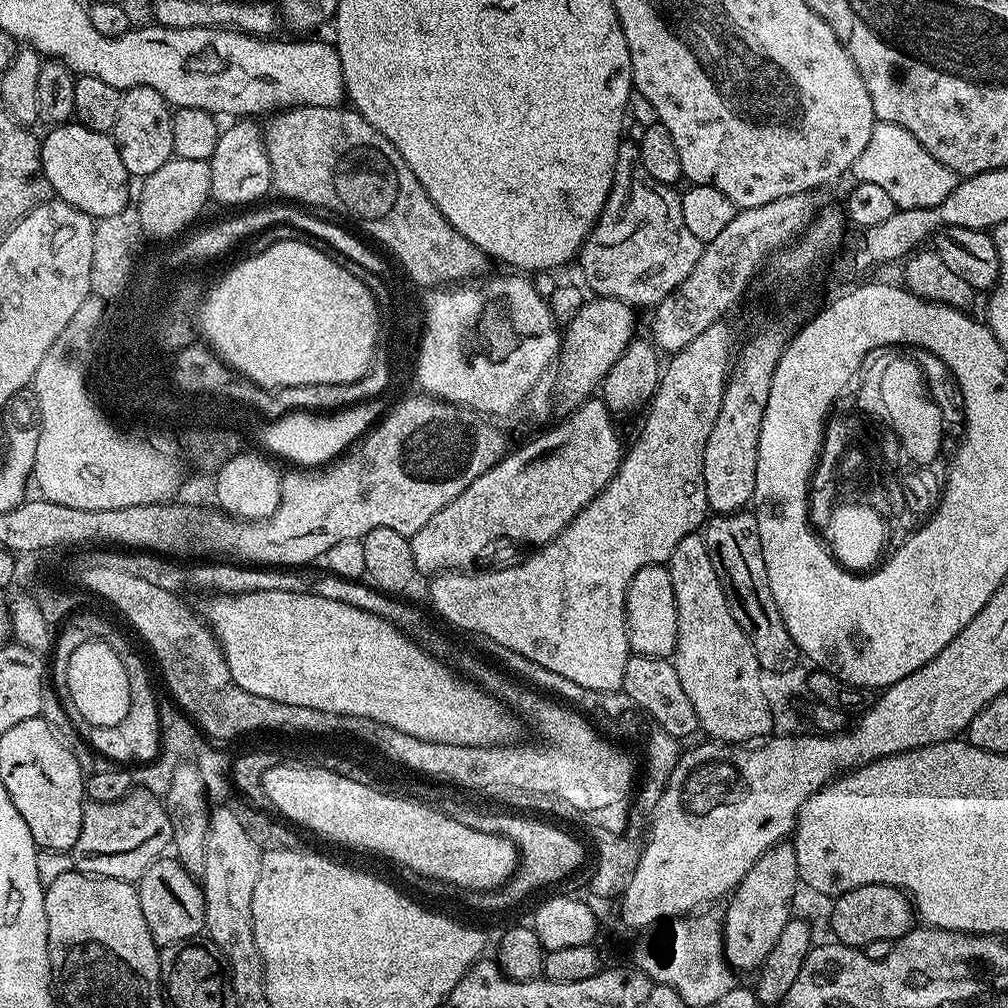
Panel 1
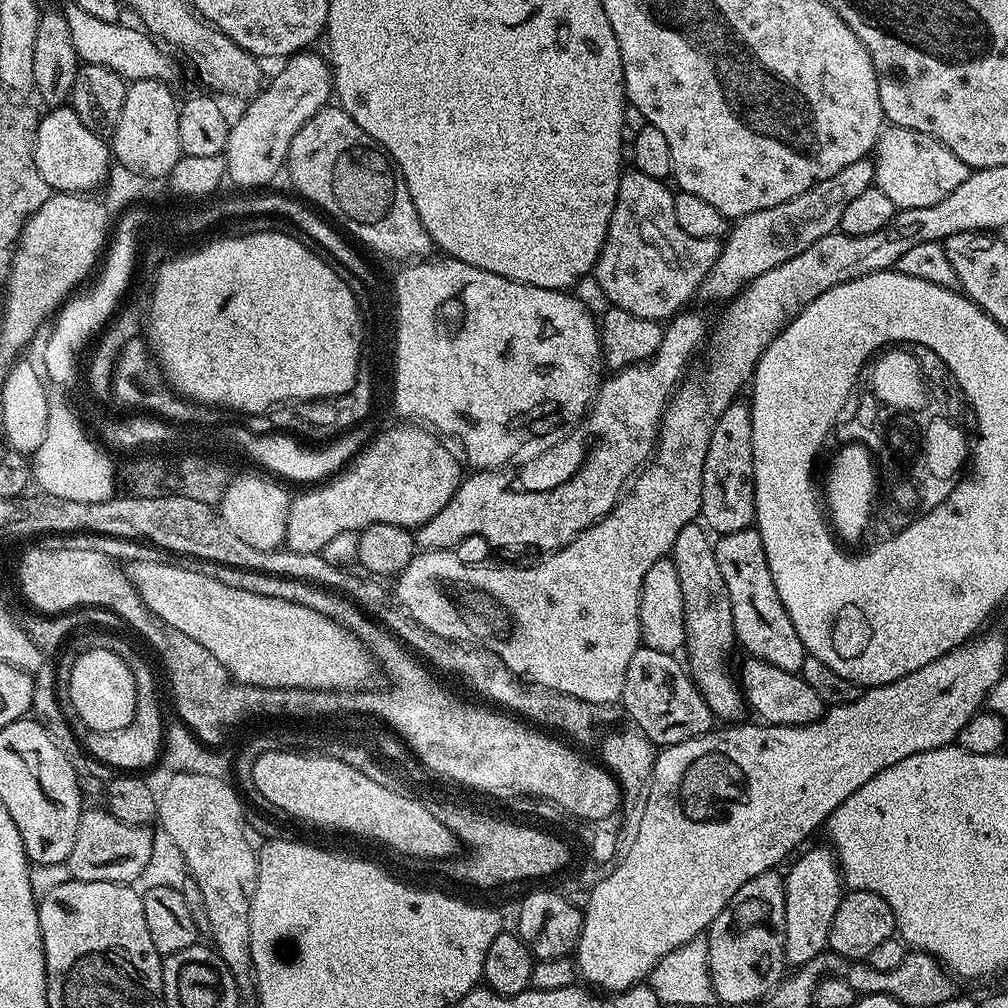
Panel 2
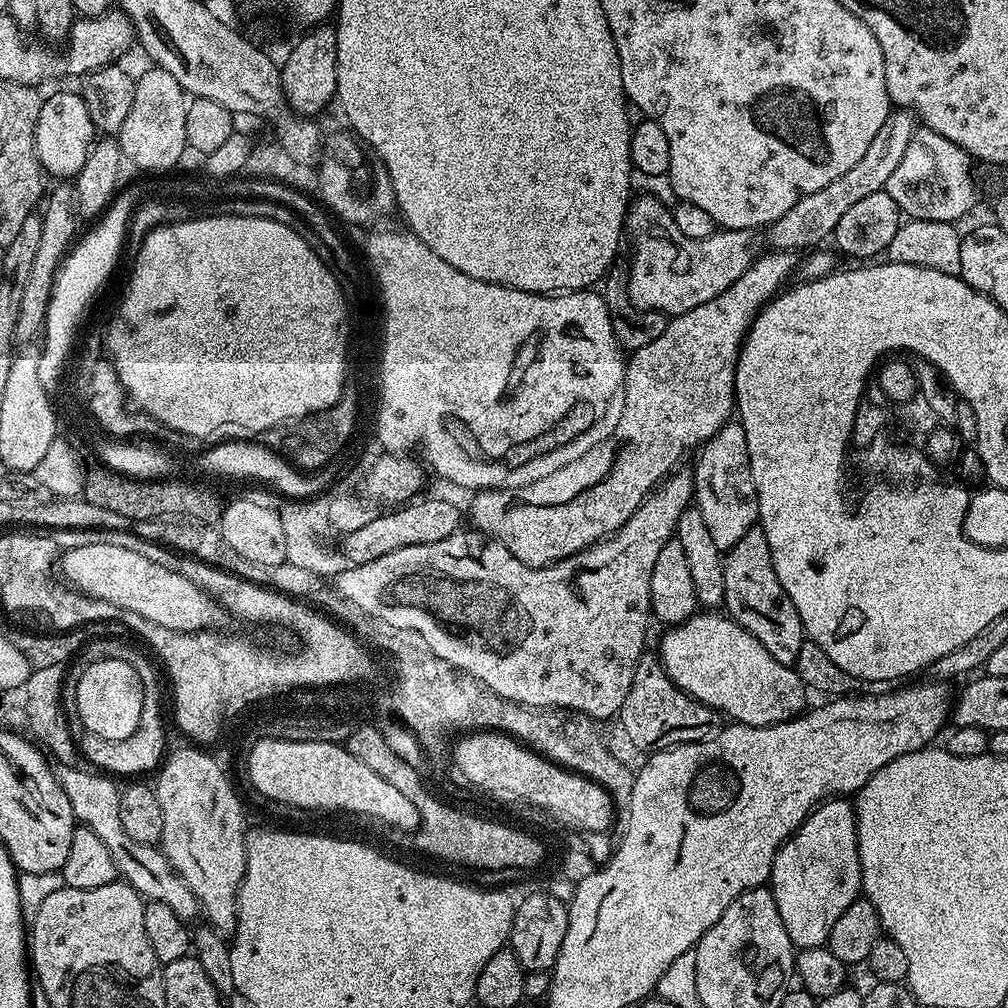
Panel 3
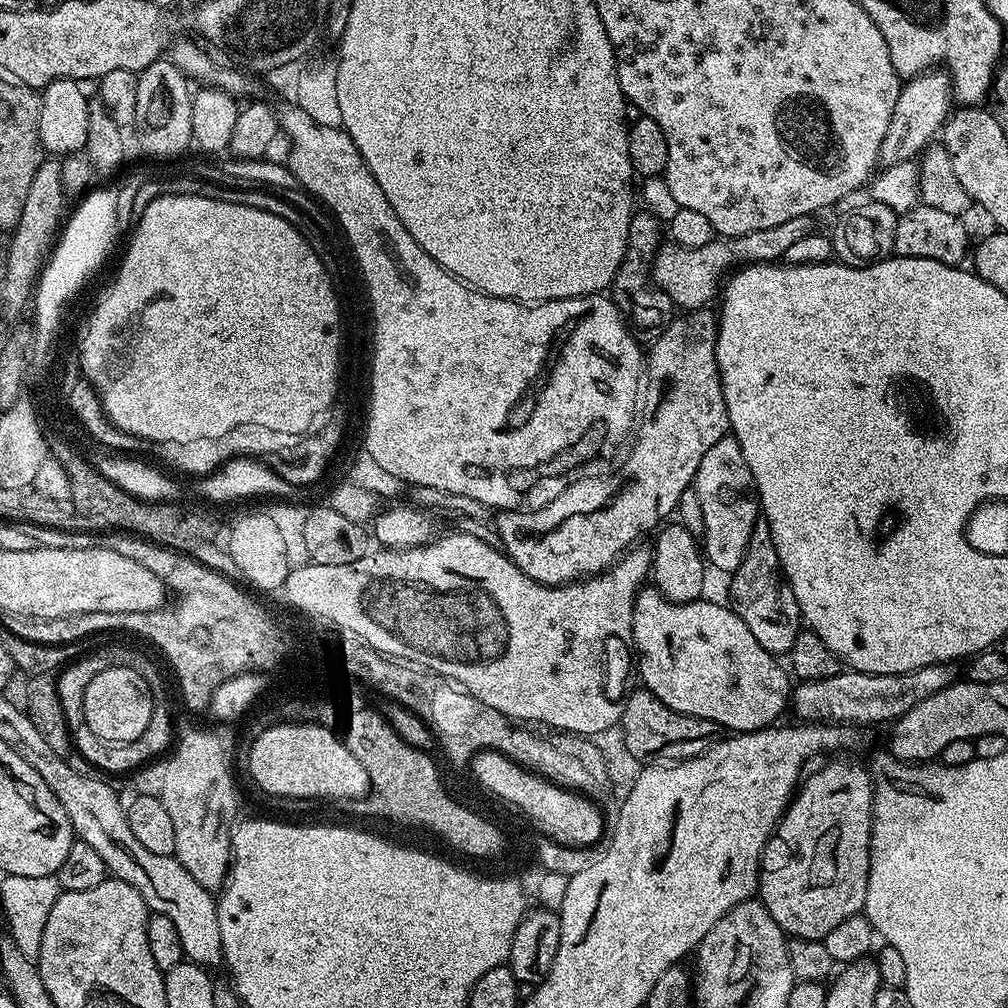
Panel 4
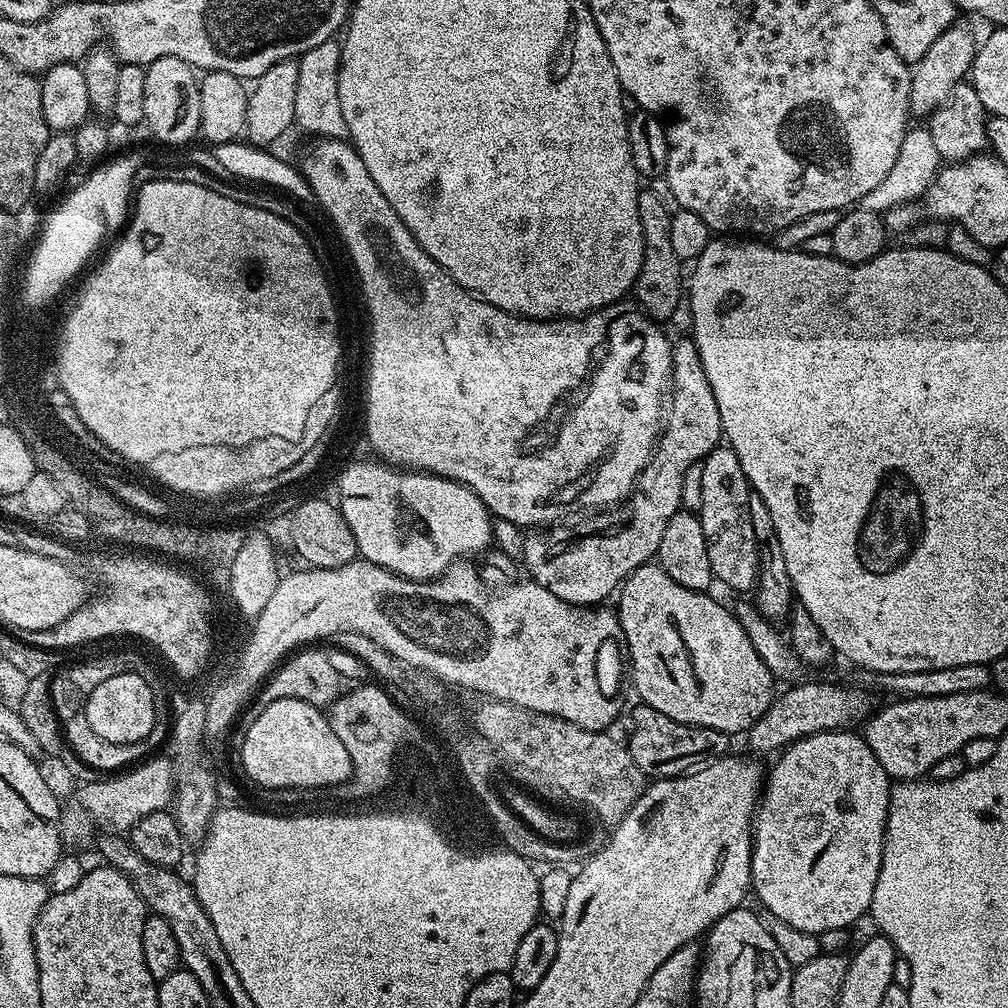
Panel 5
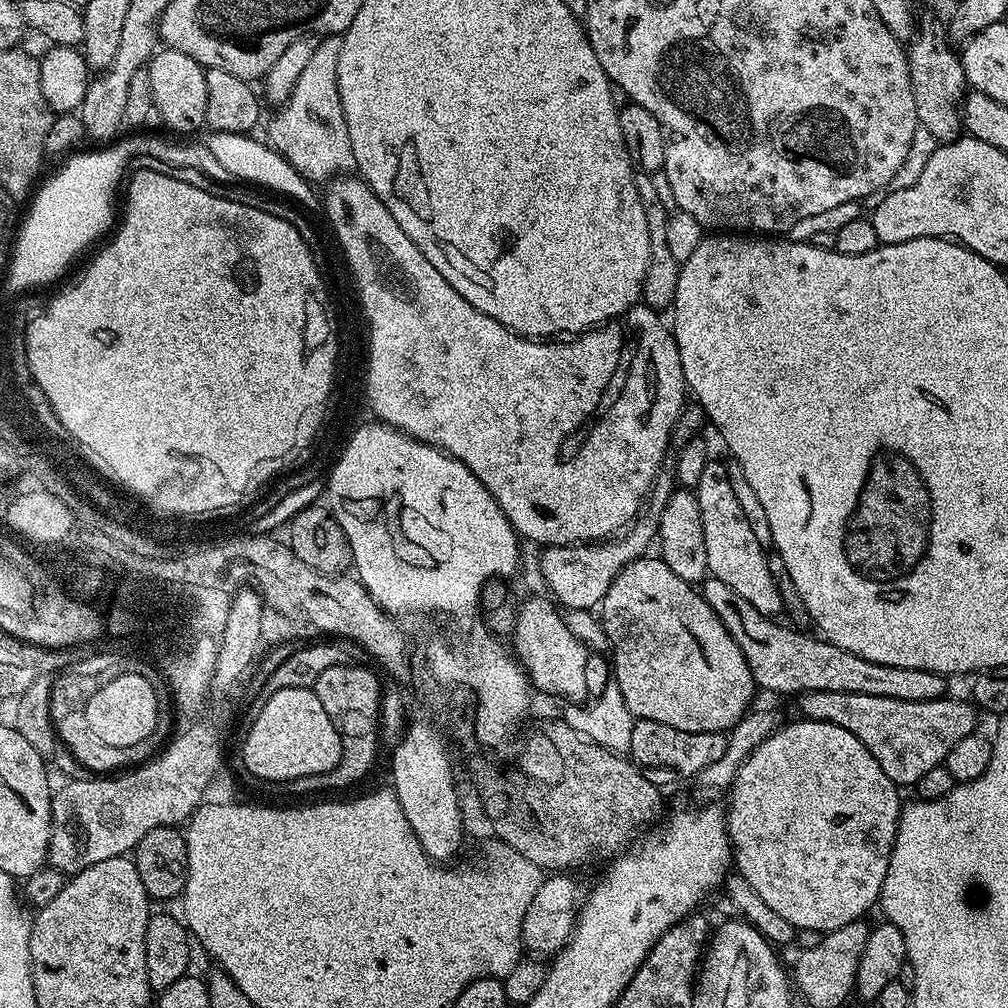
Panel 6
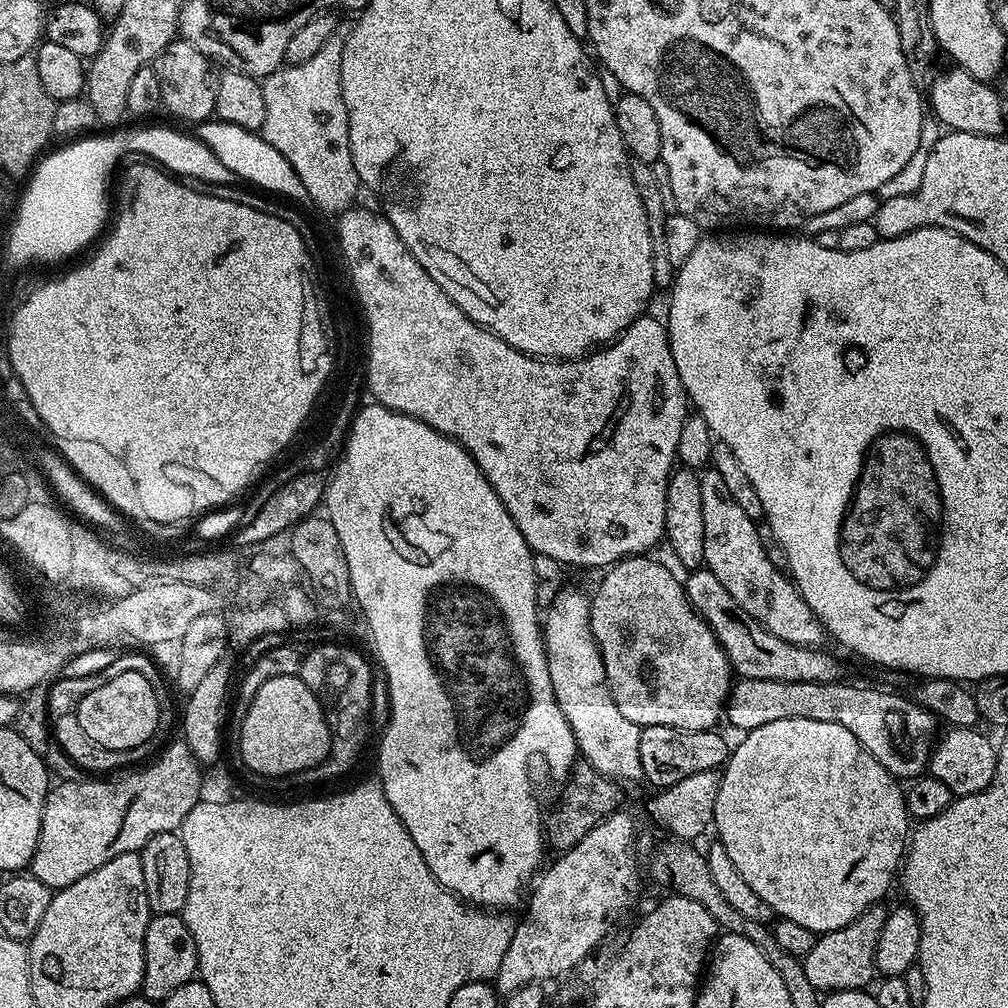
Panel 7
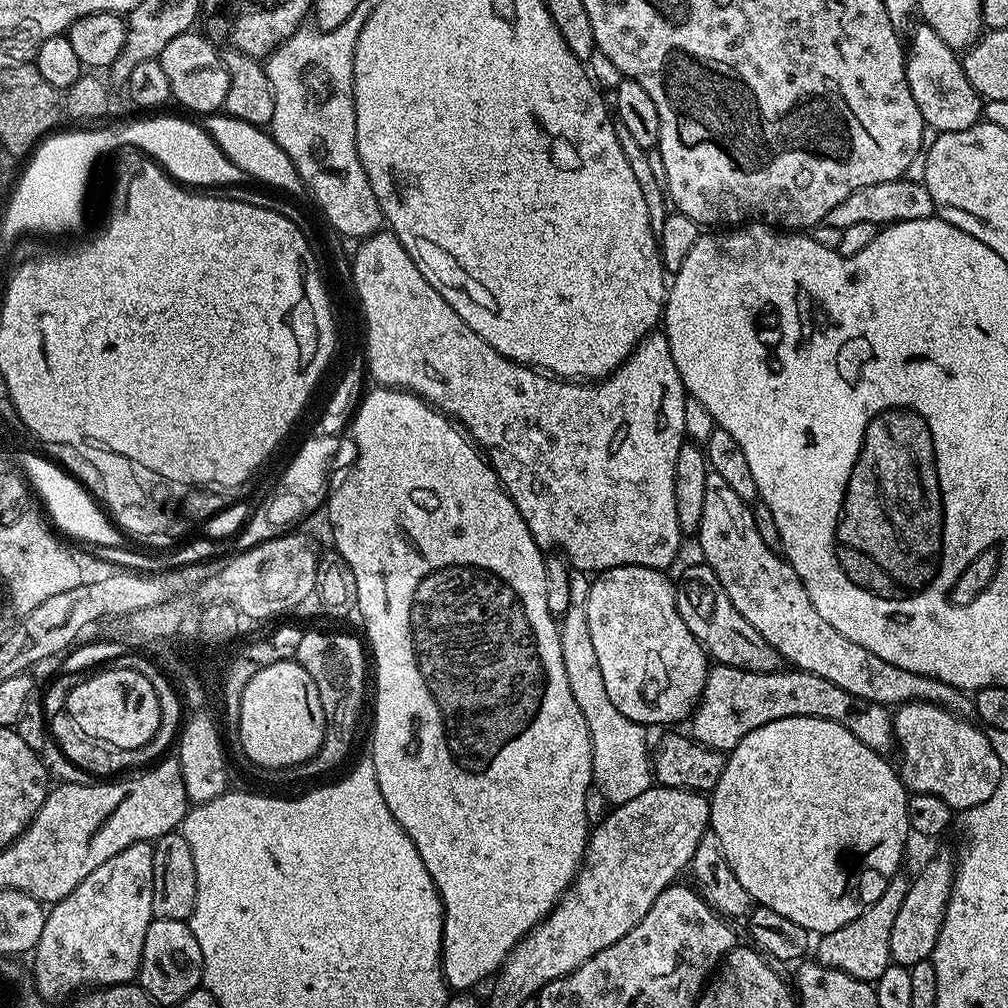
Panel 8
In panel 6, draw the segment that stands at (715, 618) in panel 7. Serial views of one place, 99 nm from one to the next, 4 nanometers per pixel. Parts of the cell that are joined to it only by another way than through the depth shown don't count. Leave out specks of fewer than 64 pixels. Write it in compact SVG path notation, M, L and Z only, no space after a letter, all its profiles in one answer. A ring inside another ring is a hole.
M715 578L705 579L702 595L704 601L714 610L714 614L718 614L728 633L738 642L750 666L752 677L763 691L773 694L799 694L830 690L870 694L878 698L898 698L906 702L938 700L945 695L945 677L941 673L906 666L882 666L882 662L870 662L858 654L850 654L850 650L842 650L828 640L815 635L807 636L807 631L797 630L787 623L779 624L779 619L763 616L758 610L754 610L754 606L750 606L750 602L742 598L742 594L734 594L734 590L726 586L726 582Z

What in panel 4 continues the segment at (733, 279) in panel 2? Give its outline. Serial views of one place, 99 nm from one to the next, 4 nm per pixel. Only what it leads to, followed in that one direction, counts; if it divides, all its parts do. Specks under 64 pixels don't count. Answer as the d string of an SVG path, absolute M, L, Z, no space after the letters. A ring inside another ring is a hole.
M929 70L920 76L911 77L901 87L898 102L894 102L894 114L890 114L890 126L886 129L886 138L882 138L879 163L888 168L895 163L914 160L923 153L943 129L953 100L952 78L947 71Z

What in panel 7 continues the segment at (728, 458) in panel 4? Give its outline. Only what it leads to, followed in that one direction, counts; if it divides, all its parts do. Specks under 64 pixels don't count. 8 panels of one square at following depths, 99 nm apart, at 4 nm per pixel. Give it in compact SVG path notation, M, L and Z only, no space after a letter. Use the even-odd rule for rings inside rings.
M714 470L705 471L700 476L700 485L702 486L702 522L706 522L704 564L707 571L712 572L714 578L718 578L718 582L722 582L726 590L730 590L730 598L734 598L734 602L738 602L738 606L742 606L742 610L746 610L750 618L754 618L763 628L770 630L770 634L791 644L807 648L823 645L825 643L823 640L826 640L824 625L813 617L810 606L796 589L795 583L785 573L779 572L774 562L770 562L770 558L766 558L764 543L758 538L757 521L750 519L746 510L742 510L742 506L738 506L738 502L730 498L726 490L726 482L722 482L722 474Z

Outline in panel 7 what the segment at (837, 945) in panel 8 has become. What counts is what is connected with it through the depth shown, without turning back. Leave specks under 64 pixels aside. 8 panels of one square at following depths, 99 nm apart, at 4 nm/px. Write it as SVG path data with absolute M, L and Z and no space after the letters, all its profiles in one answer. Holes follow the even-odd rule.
M873 906L863 912L854 922L842 926L833 932L823 933L817 939L814 950L802 957L806 978L810 986L820 994L834 992L851 992L853 990L867 989L873 983L872 976L876 971L876 947L878 934L882 934L882 926L886 915L885 909Z

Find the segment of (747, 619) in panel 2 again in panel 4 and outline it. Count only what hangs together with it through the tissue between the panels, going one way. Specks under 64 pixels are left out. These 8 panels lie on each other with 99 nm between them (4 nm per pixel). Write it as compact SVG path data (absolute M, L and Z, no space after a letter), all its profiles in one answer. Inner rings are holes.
M762 518L754 522L750 546L746 546L746 558L742 558L742 566L738 566L738 570L731 573L730 580L730 607L738 614L738 618L742 618L742 622L746 622L746 626L750 626L750 634L754 634L754 638L758 638L758 642L762 642L768 652L791 653L794 638L802 630L800 607L780 570L778 550L774 546L770 526Z

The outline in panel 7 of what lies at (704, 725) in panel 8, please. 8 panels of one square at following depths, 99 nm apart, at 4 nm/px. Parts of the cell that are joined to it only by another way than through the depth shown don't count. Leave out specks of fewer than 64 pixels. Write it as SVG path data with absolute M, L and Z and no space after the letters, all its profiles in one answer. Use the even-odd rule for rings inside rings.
M737 679L726 705L726 720L736 728L751 730L758 726L766 726L766 722L782 722L782 718L814 718L814 722L834 722L838 726L846 726L858 742L892 776L908 782L921 775L929 767L932 749L938 740L938 721L932 713L916 703L915 699L903 700L896 692L883 692L880 688L859 688L856 684L845 682L778 682L777 680L745 680Z

